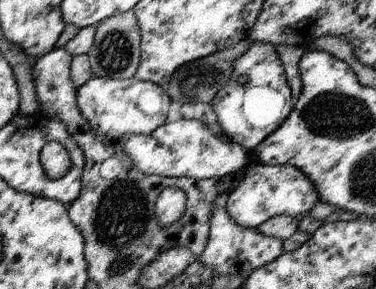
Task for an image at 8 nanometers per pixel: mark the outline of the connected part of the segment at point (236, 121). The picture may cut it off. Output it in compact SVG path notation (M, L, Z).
M255 42L235 60L232 78L215 97L212 106L222 127L222 133L247 151L257 148L292 113L291 109L294 107L291 83L288 77L285 77L286 71L283 71L283 66L273 44Z

